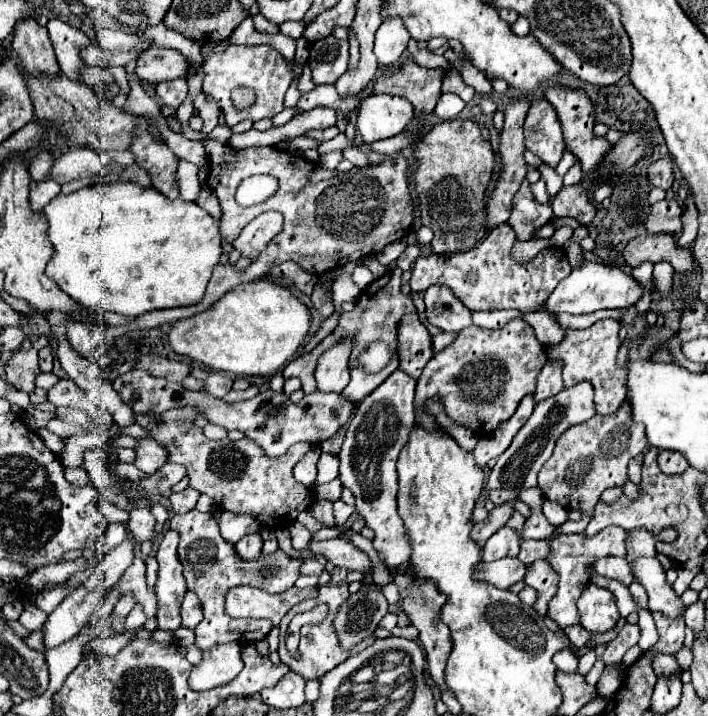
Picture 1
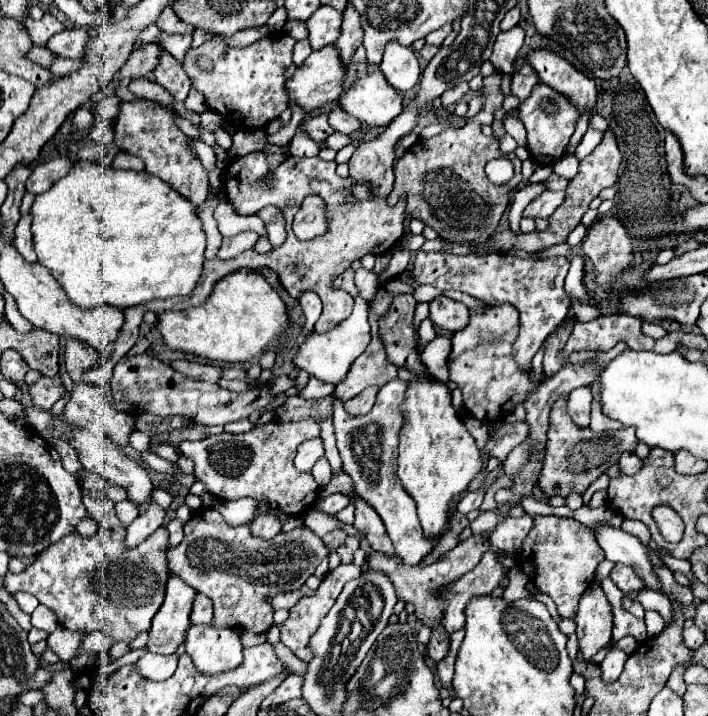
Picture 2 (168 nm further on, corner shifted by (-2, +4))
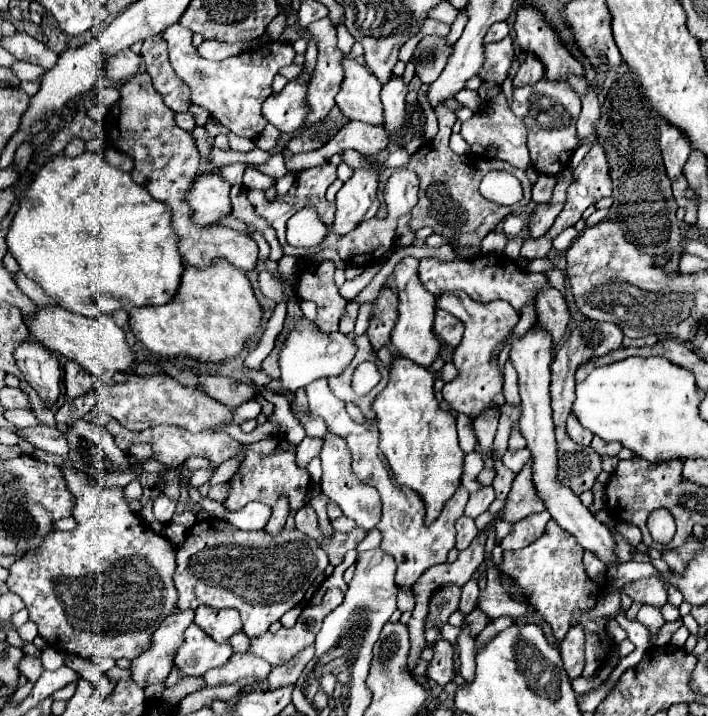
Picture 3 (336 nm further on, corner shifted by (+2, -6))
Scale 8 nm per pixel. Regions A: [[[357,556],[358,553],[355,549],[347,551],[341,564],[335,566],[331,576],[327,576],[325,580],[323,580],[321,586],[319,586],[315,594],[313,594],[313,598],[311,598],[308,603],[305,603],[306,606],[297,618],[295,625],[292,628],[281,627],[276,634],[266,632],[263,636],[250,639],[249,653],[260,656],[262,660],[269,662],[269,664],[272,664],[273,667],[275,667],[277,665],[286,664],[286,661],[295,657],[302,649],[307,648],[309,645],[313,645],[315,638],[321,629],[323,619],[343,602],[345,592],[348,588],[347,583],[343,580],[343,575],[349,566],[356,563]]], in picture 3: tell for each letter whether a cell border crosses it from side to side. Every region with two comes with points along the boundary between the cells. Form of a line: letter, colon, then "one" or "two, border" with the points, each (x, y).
A: one

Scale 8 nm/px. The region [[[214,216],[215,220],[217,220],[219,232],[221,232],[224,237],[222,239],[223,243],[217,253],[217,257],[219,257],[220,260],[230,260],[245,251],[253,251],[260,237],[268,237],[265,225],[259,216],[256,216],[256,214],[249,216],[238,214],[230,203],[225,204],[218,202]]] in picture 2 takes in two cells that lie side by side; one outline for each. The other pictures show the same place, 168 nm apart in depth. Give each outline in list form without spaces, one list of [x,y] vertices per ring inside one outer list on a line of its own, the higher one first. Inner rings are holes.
[[[218,202],[214,216],[223,237],[233,237],[246,231],[254,231],[260,237],[268,237],[265,225],[259,216],[238,214],[230,203]]]
[[[246,231],[236,234],[236,236],[233,237],[224,237],[222,239],[223,243],[218,250],[217,257],[219,257],[220,260],[236,258],[237,255],[245,251],[253,251],[259,240],[260,236],[254,231]]]

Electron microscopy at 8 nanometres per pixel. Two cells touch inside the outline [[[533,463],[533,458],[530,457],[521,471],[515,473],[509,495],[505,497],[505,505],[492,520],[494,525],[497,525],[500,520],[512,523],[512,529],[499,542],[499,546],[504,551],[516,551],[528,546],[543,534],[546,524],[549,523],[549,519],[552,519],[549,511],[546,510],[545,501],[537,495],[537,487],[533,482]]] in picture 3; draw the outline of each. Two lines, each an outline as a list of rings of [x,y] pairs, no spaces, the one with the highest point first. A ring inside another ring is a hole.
[[[530,457],[521,471],[515,473],[509,495],[505,497],[505,505],[498,511],[492,524],[497,525],[500,520],[515,523],[546,510],[545,501],[537,495],[537,487],[533,482],[533,463]]]
[[[545,510],[512,523],[512,529],[499,542],[499,546],[504,551],[516,551],[525,548],[543,534],[549,519],[552,517],[549,515],[549,511]]]

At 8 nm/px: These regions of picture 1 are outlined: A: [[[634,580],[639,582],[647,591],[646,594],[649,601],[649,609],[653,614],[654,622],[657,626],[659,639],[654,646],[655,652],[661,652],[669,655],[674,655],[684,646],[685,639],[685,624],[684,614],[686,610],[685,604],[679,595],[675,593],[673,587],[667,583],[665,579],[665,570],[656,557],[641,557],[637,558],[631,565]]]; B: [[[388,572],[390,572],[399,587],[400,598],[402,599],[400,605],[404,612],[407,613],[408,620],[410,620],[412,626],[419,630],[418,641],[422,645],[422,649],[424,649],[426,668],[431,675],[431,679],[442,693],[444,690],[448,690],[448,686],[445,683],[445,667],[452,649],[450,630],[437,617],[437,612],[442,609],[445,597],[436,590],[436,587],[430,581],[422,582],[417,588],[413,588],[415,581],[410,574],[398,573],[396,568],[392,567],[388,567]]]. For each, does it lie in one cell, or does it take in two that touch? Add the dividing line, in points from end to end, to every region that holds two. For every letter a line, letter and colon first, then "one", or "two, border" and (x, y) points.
A: two, border (652, 612), (659, 611), (672, 620), (683, 619)
B: one

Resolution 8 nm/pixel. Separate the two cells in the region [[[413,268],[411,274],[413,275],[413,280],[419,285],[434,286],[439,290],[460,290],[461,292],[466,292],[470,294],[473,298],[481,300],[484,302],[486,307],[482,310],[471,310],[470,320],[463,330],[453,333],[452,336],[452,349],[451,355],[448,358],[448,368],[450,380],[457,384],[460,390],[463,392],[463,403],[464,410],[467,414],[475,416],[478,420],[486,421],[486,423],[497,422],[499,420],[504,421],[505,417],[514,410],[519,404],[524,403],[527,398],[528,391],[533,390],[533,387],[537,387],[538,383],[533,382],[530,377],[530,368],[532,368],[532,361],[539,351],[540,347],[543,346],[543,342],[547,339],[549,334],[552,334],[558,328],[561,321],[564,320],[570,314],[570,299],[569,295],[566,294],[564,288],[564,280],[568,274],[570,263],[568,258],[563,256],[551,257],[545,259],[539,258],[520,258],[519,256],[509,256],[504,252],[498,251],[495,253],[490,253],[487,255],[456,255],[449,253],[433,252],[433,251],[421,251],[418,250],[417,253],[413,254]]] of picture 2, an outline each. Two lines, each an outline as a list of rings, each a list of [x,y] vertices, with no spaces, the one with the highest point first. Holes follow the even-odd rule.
[[[421,251],[413,254],[413,280],[419,285],[439,290],[460,290],[481,300],[485,305],[512,304],[520,314],[521,327],[512,355],[518,369],[530,371],[532,361],[549,334],[570,314],[570,299],[564,288],[570,263],[563,256],[545,259],[520,258],[498,251],[487,255],[456,255]]]
[[[512,304],[486,305],[482,310],[471,310],[470,320],[463,330],[453,333],[451,355],[448,358],[450,380],[457,384],[463,392],[464,410],[486,423],[504,421],[505,417],[519,404],[524,403],[528,391],[537,387],[533,382],[530,371],[523,372],[514,362],[512,346],[519,335],[521,327],[520,314]]]

